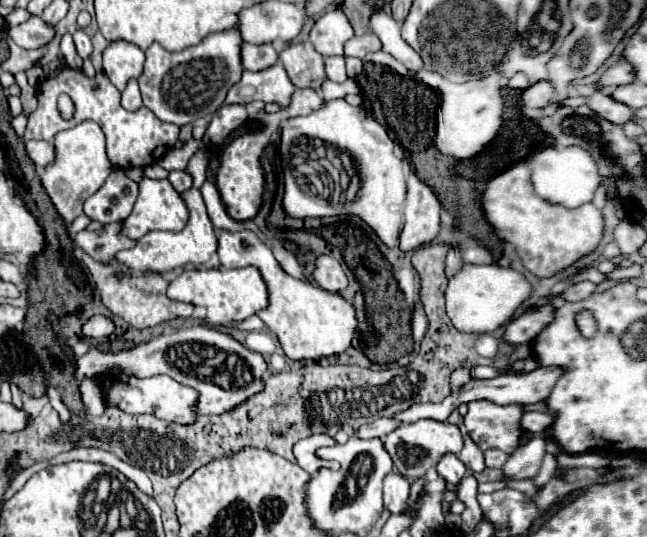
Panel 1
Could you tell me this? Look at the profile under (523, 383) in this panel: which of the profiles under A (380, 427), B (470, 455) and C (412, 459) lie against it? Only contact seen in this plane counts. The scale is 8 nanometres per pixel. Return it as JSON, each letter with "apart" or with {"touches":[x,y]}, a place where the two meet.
{"A":{"touches":[397,419]},"B":"apart","C":{"touches":[425,418]}}

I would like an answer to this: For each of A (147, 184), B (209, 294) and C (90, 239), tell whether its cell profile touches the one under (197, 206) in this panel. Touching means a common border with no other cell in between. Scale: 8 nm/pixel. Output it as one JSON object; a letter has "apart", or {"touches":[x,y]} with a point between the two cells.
{"A":{"touches":[169,230]},"B":{"touches":[191,266]},"C":{"touches":[121,250]}}

